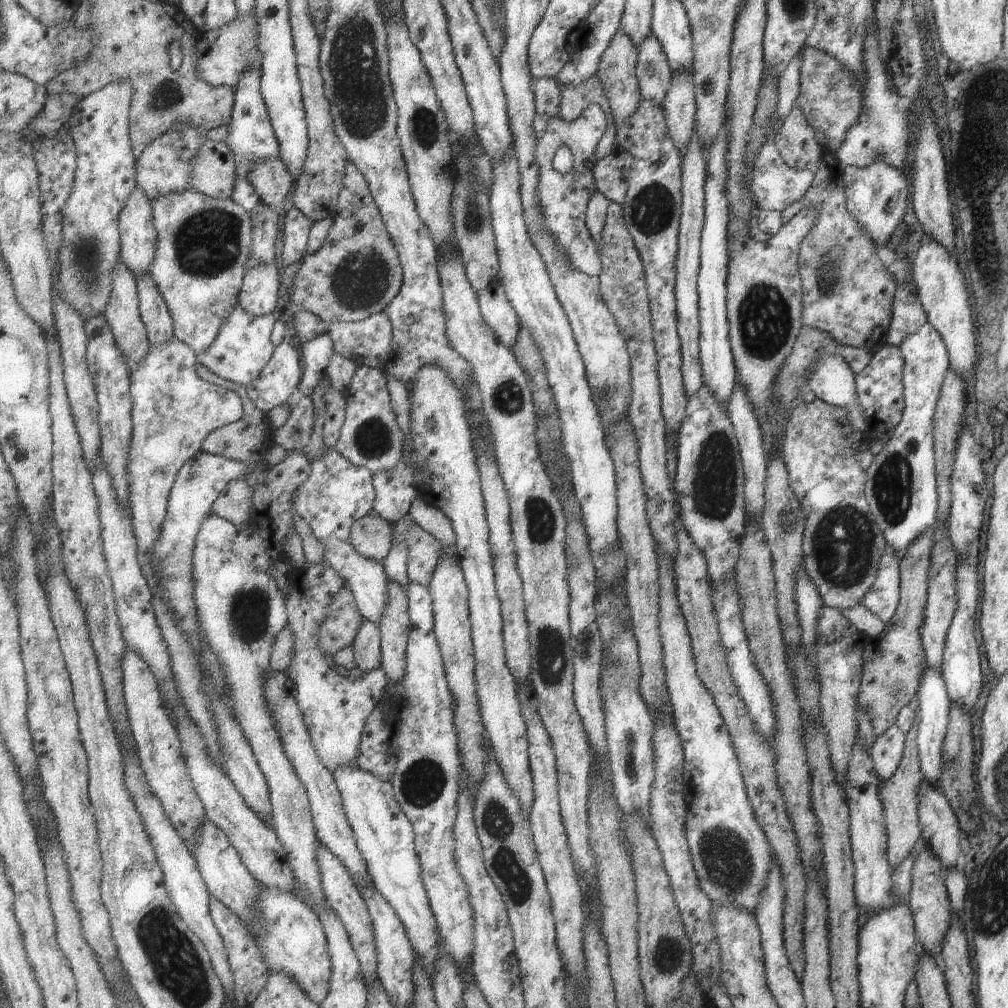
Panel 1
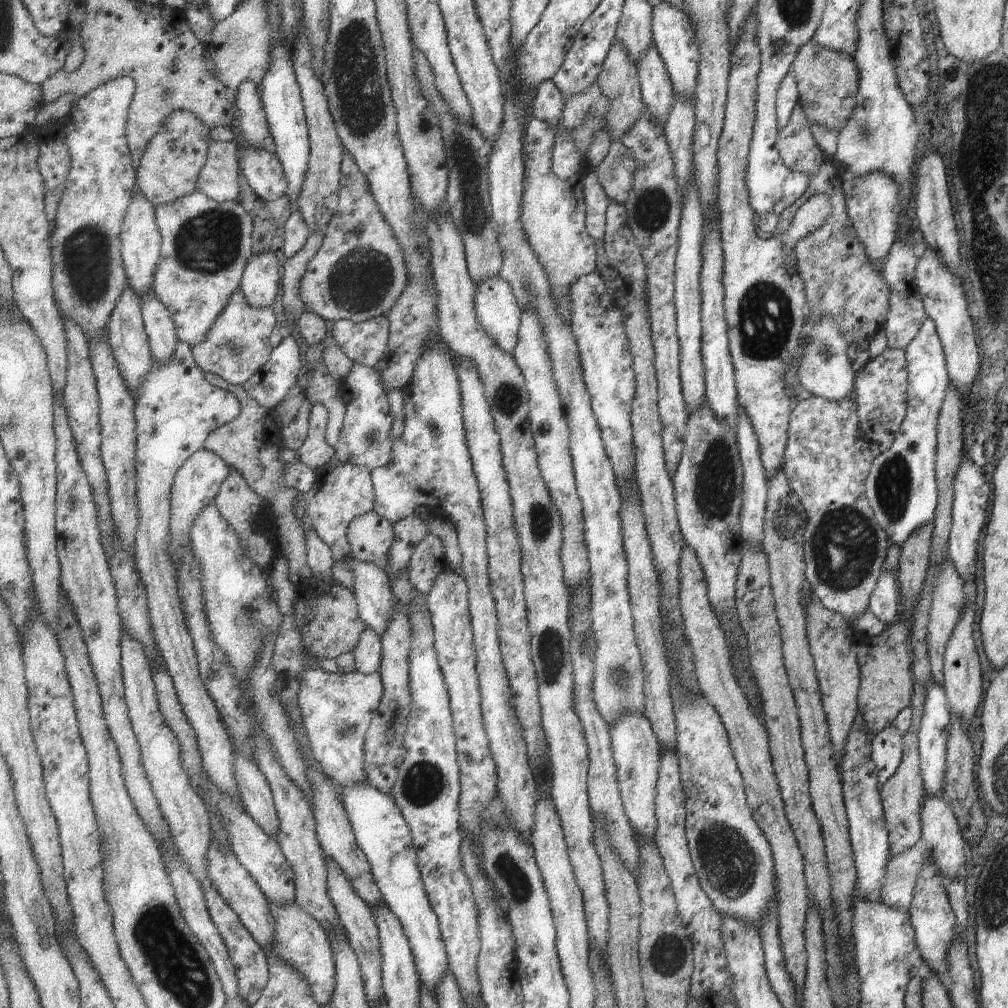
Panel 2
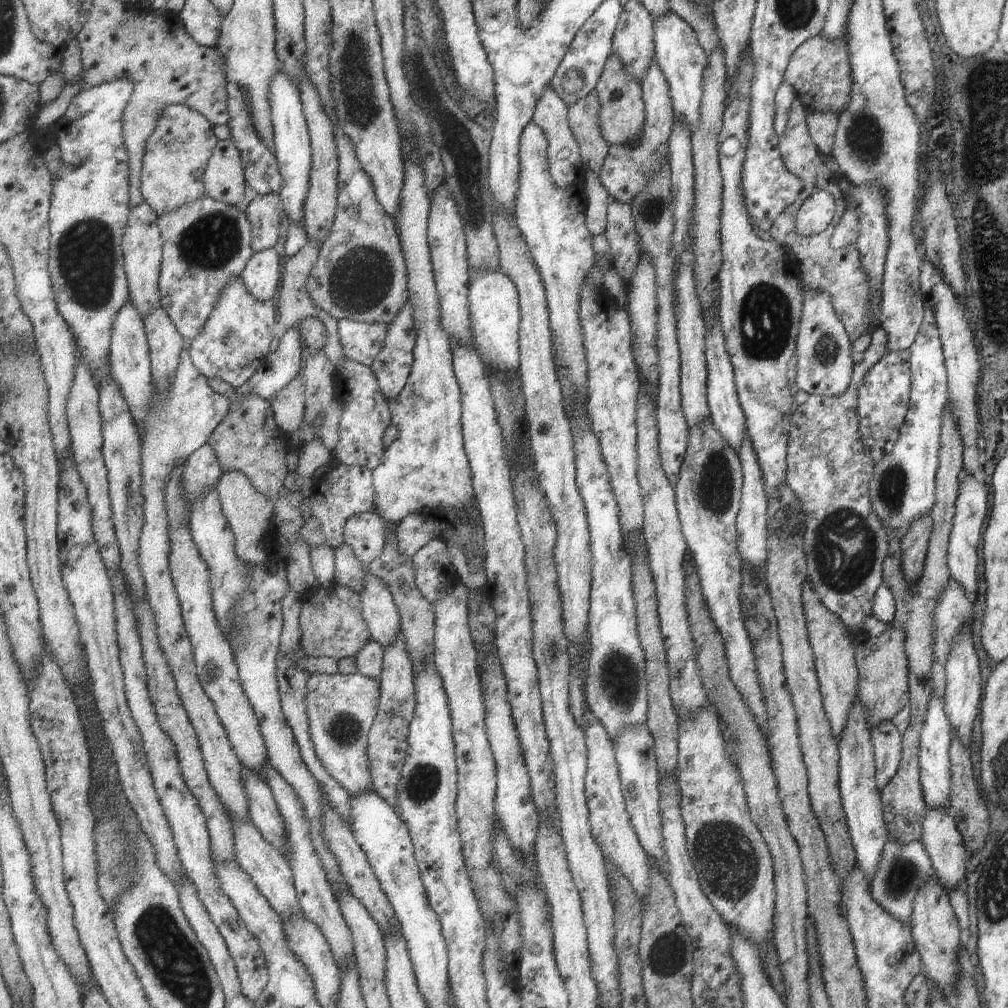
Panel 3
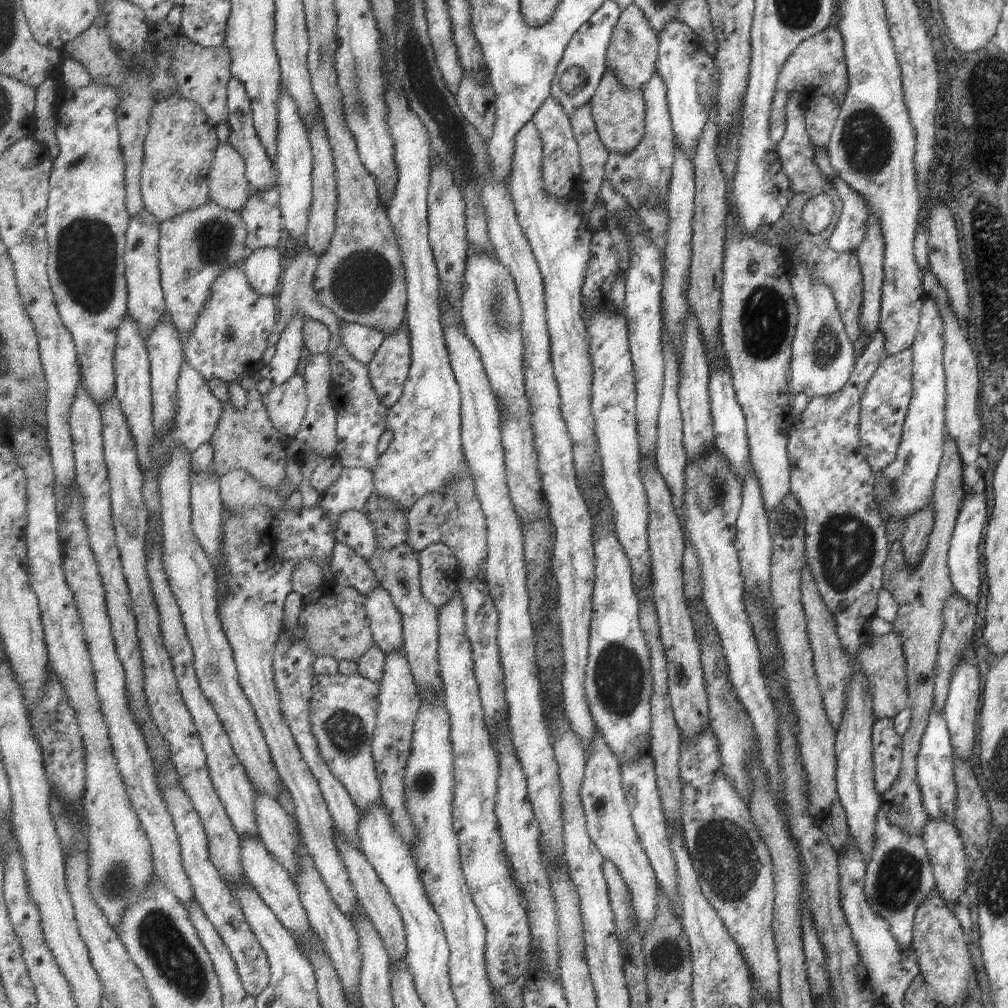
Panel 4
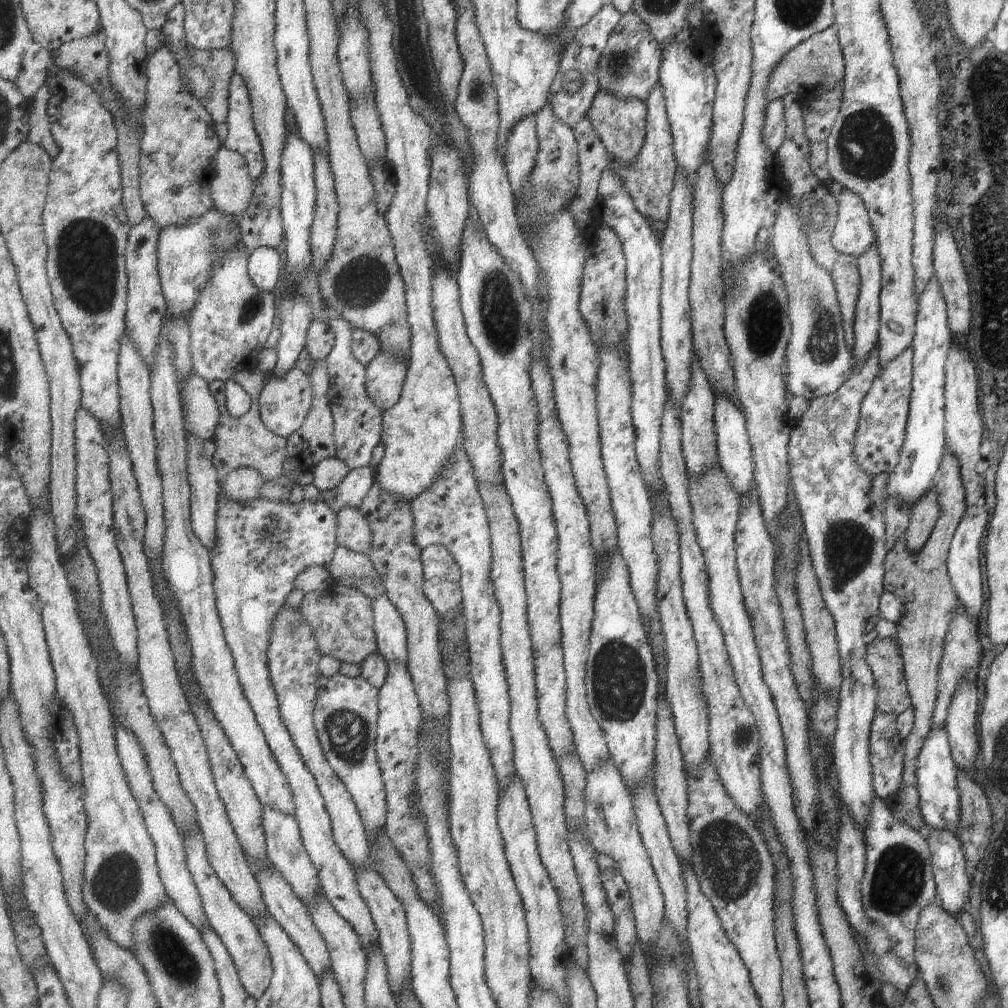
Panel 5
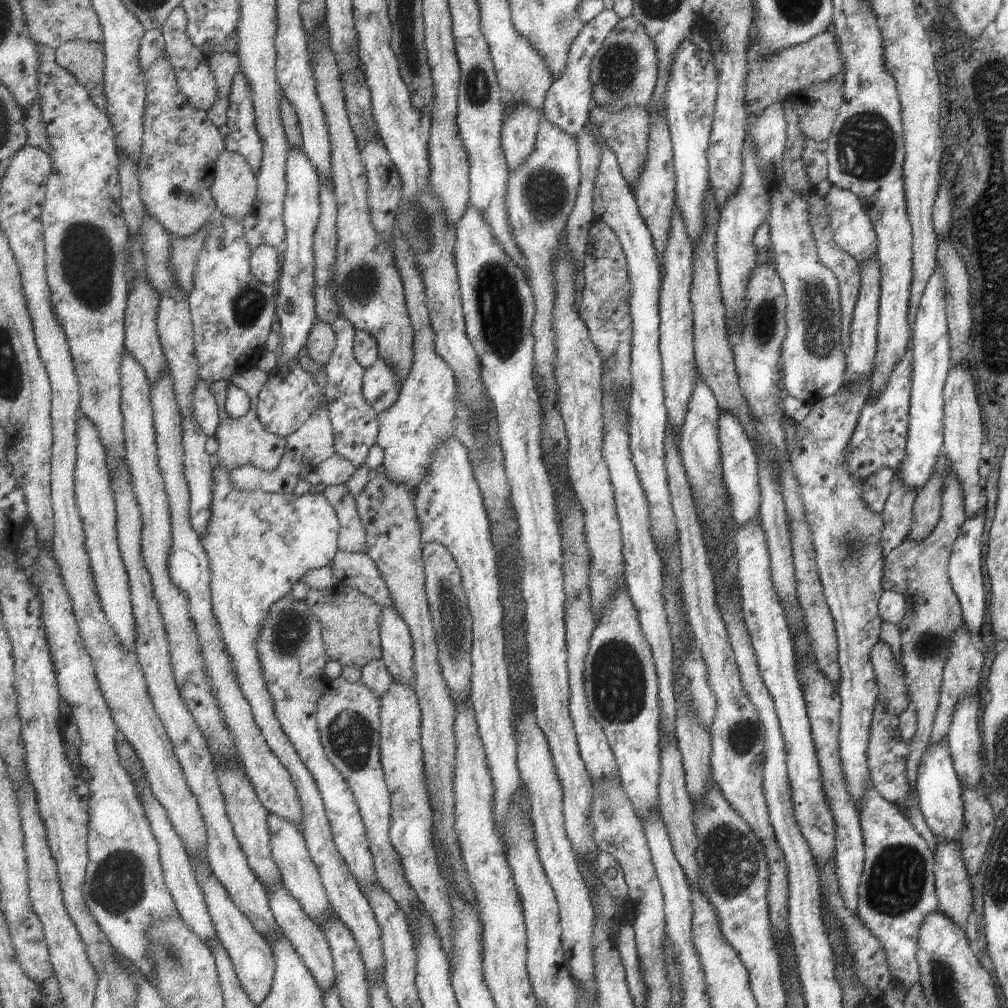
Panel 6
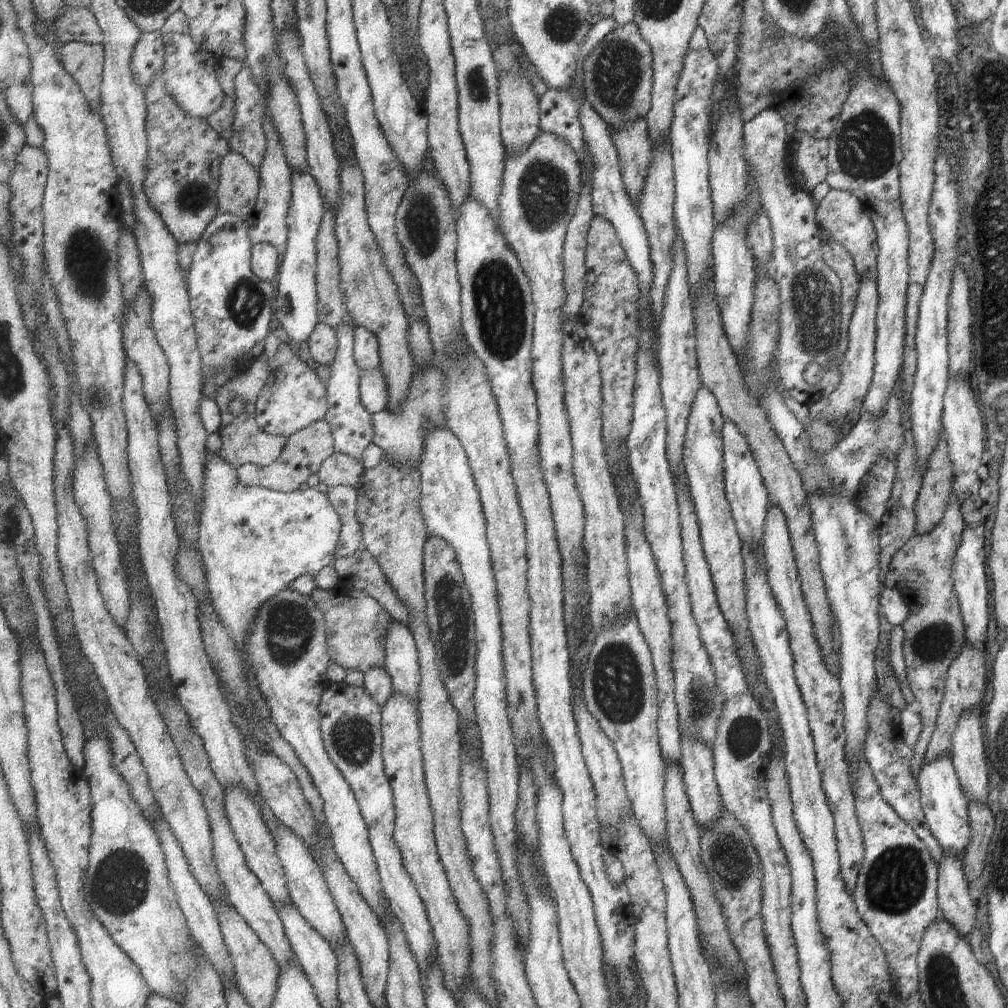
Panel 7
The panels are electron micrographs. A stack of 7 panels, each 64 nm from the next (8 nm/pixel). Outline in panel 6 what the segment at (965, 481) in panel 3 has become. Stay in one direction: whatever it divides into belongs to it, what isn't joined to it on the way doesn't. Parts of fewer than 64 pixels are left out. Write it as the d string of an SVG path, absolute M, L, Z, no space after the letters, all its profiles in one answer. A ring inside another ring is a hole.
M983 510L972 519L966 518L961 524L957 538L952 544L946 570L953 594L960 604L962 622L965 623L969 634L975 638L980 634L985 616L985 592L983 592L983 576L981 576L981 534L985 528Z

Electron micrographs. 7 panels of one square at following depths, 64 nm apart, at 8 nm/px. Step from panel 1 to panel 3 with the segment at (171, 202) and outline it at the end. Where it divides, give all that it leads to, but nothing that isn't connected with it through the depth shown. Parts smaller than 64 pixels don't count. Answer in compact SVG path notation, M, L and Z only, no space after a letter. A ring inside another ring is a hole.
M205 195L195 203L159 215L159 226L164 237L162 307L189 344L204 329L227 281L241 277L252 259L252 224L244 209Z

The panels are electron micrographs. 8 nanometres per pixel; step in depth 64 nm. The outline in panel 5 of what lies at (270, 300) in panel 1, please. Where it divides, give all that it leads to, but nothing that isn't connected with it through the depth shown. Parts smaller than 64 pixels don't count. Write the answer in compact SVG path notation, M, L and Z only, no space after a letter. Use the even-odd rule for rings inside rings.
M259 247L249 257L248 271L254 283L264 291L275 290L283 270L281 254L273 247Z

